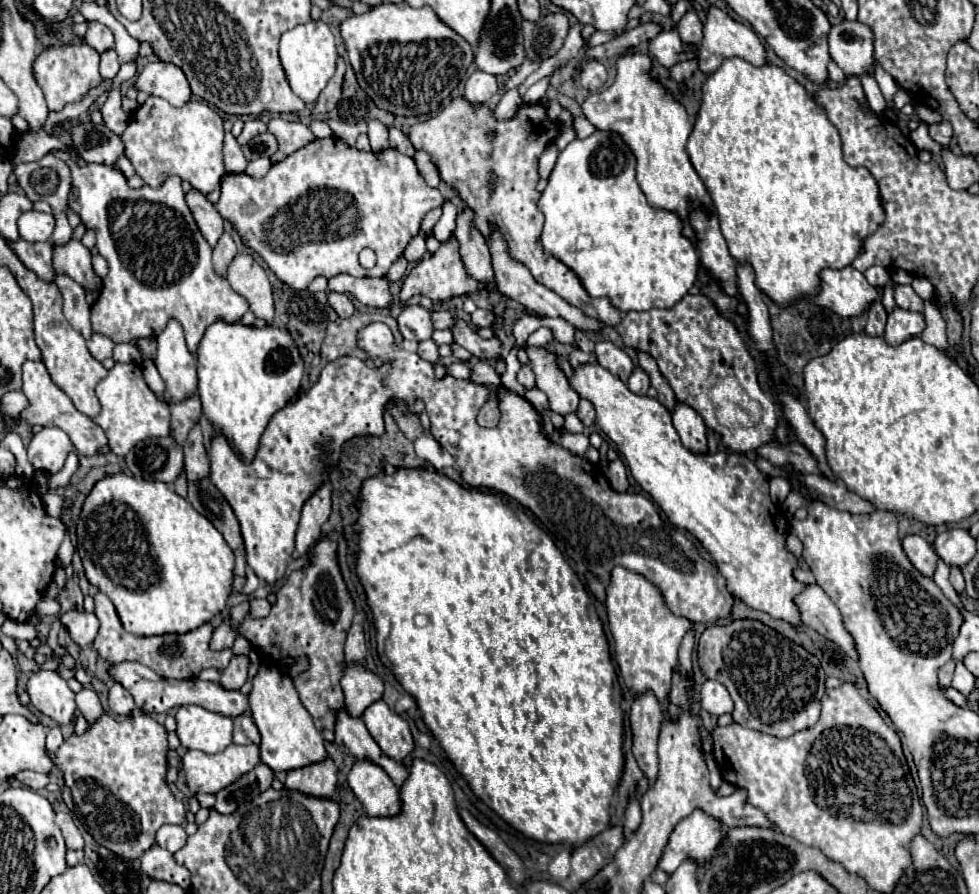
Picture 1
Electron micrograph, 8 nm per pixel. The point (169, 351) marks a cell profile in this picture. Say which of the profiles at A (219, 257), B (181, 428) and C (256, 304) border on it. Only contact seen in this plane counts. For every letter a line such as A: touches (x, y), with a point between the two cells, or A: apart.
A: apart
B: touches (182, 399)
C: apart

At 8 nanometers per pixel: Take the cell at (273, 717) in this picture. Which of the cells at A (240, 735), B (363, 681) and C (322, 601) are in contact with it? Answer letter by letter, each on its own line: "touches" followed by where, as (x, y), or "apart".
A: touches (256, 727)
B: apart
C: touches (304, 705)

